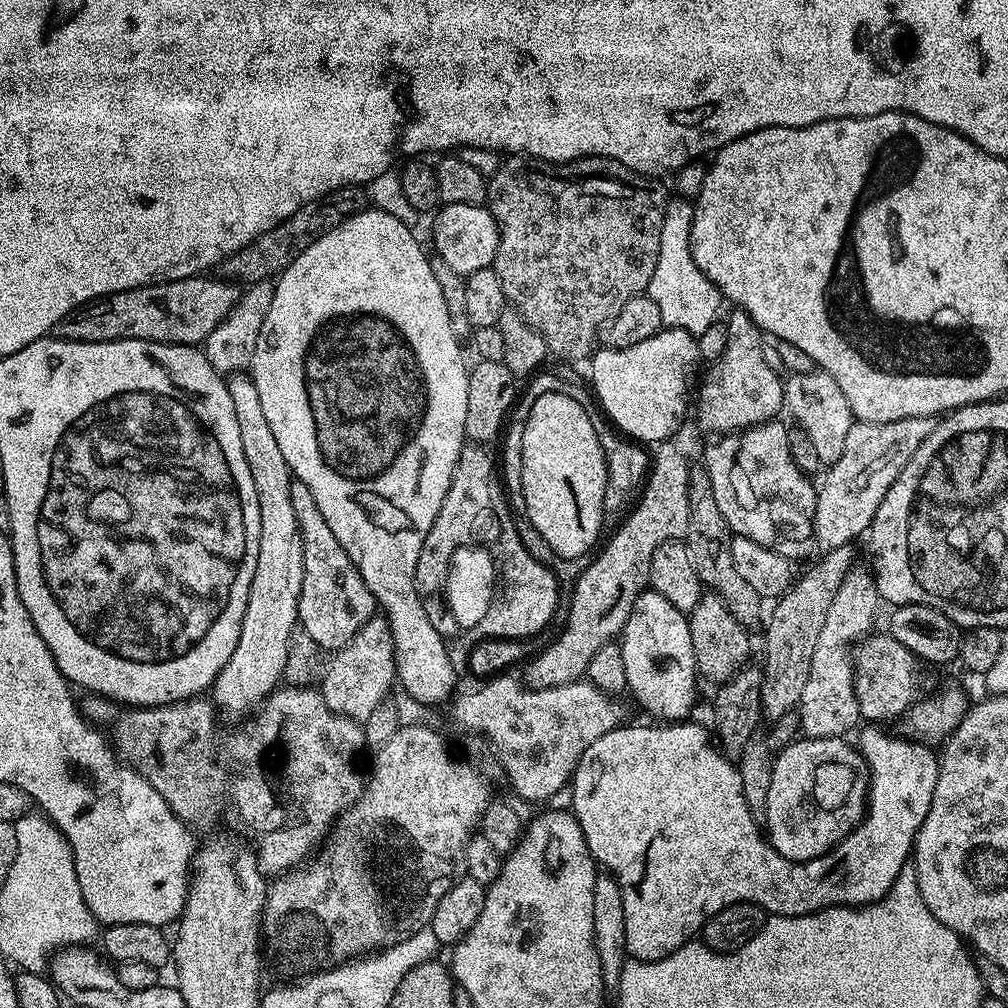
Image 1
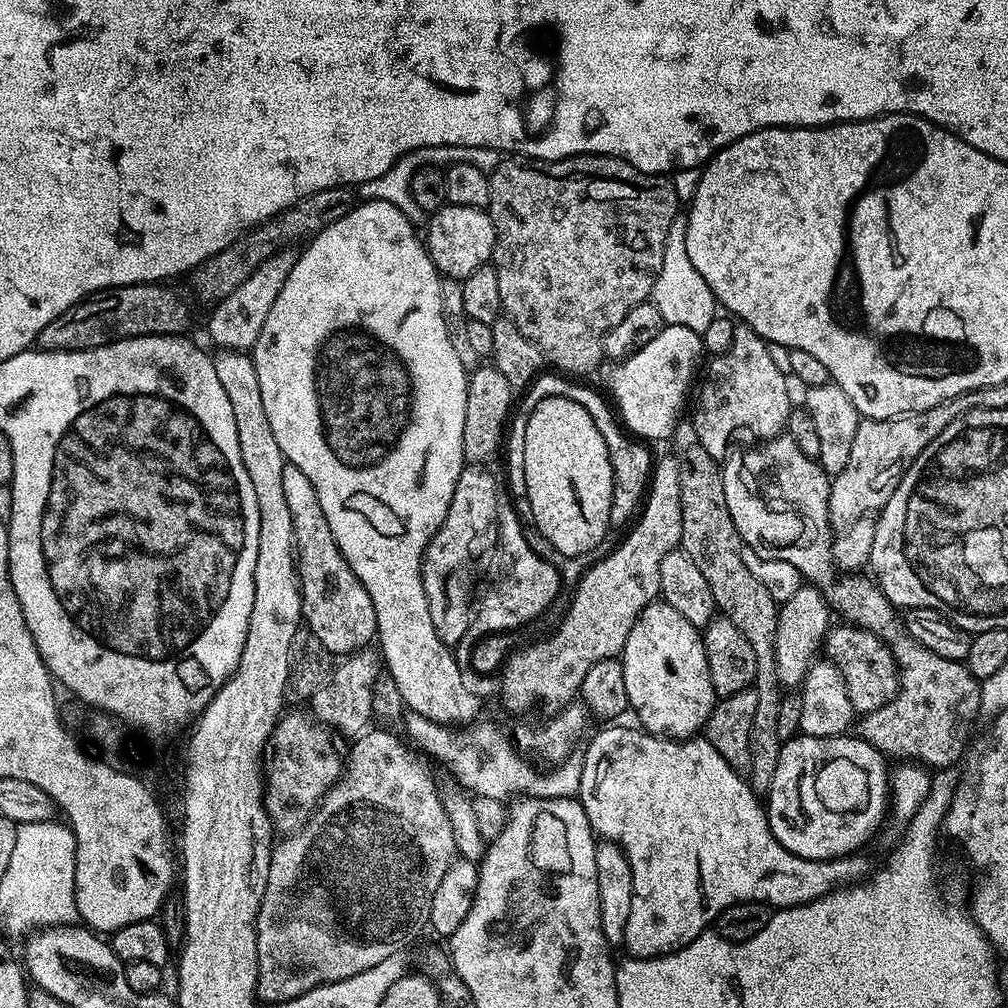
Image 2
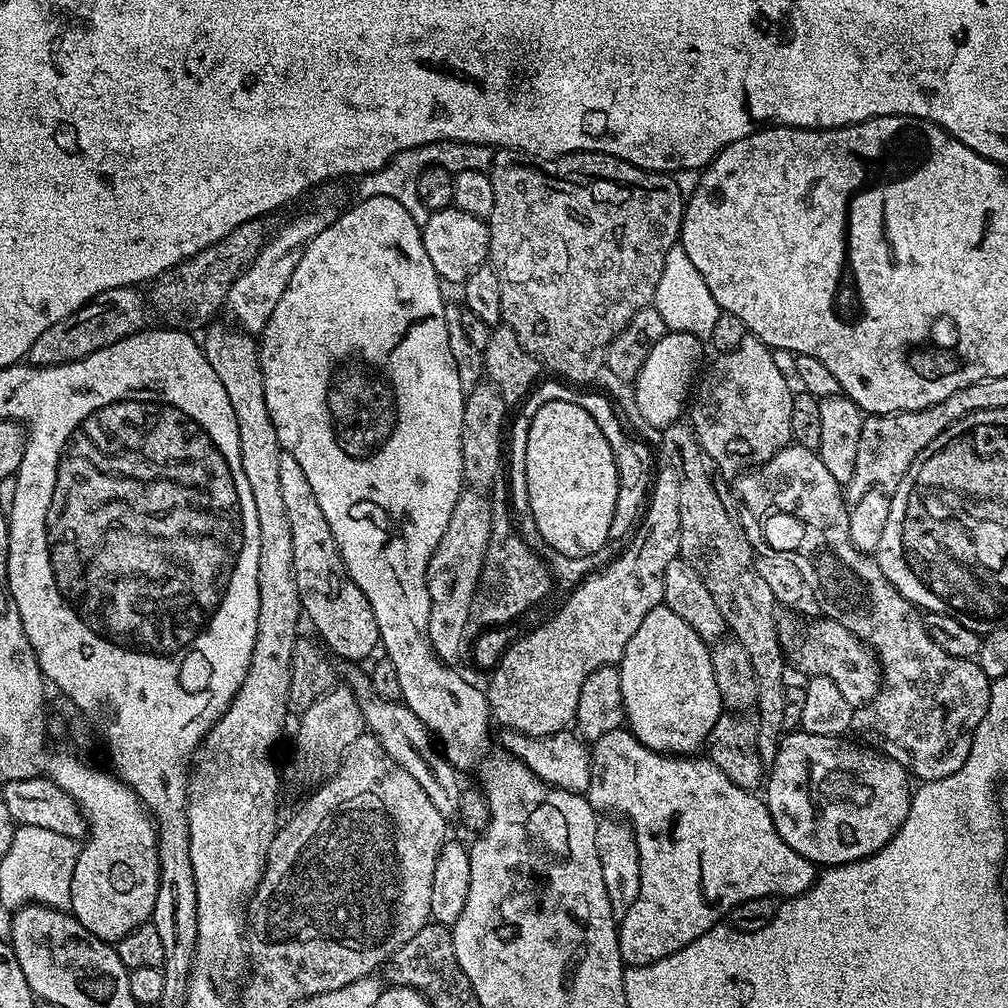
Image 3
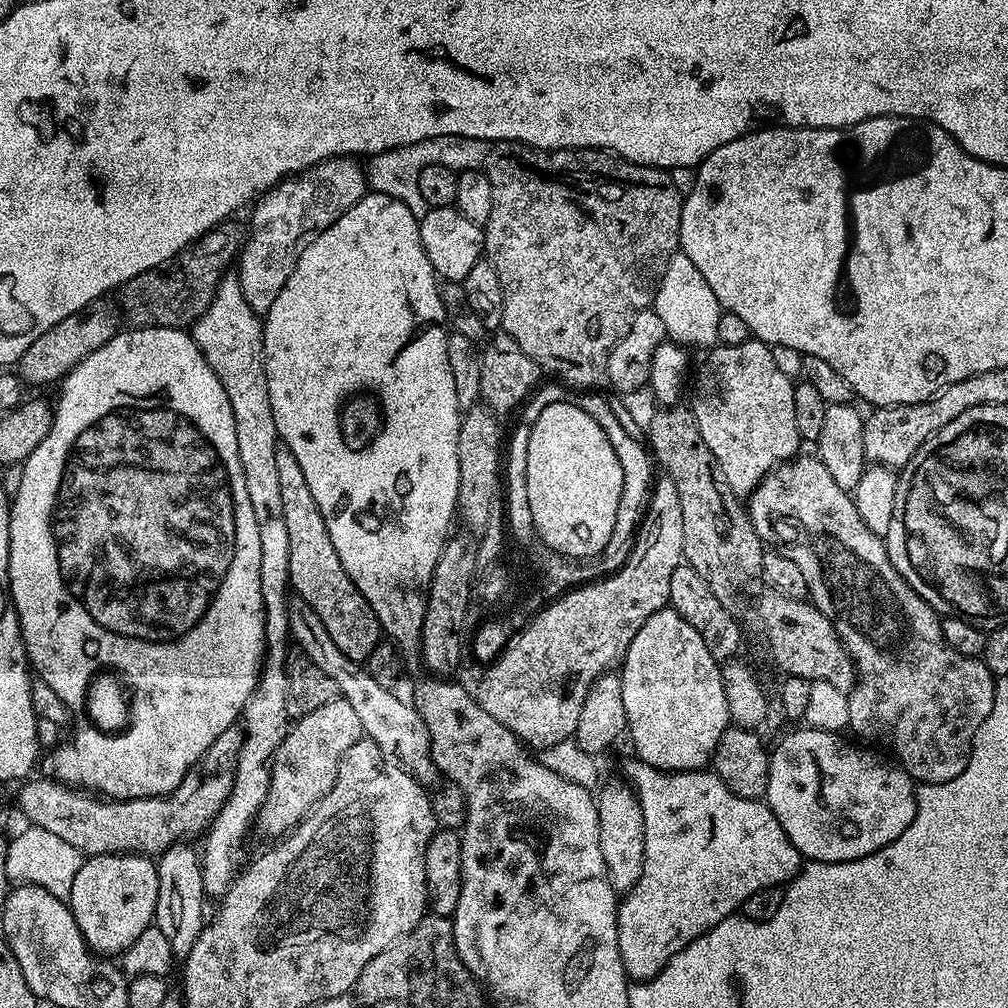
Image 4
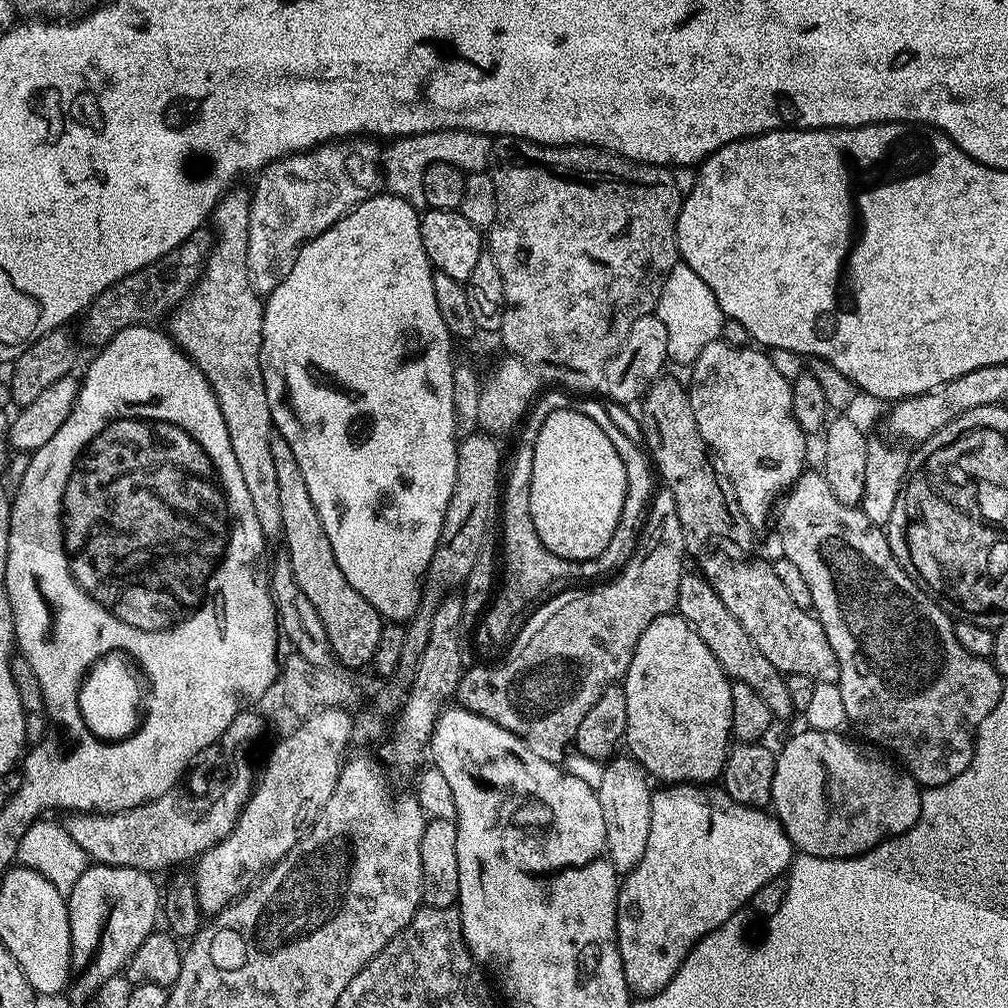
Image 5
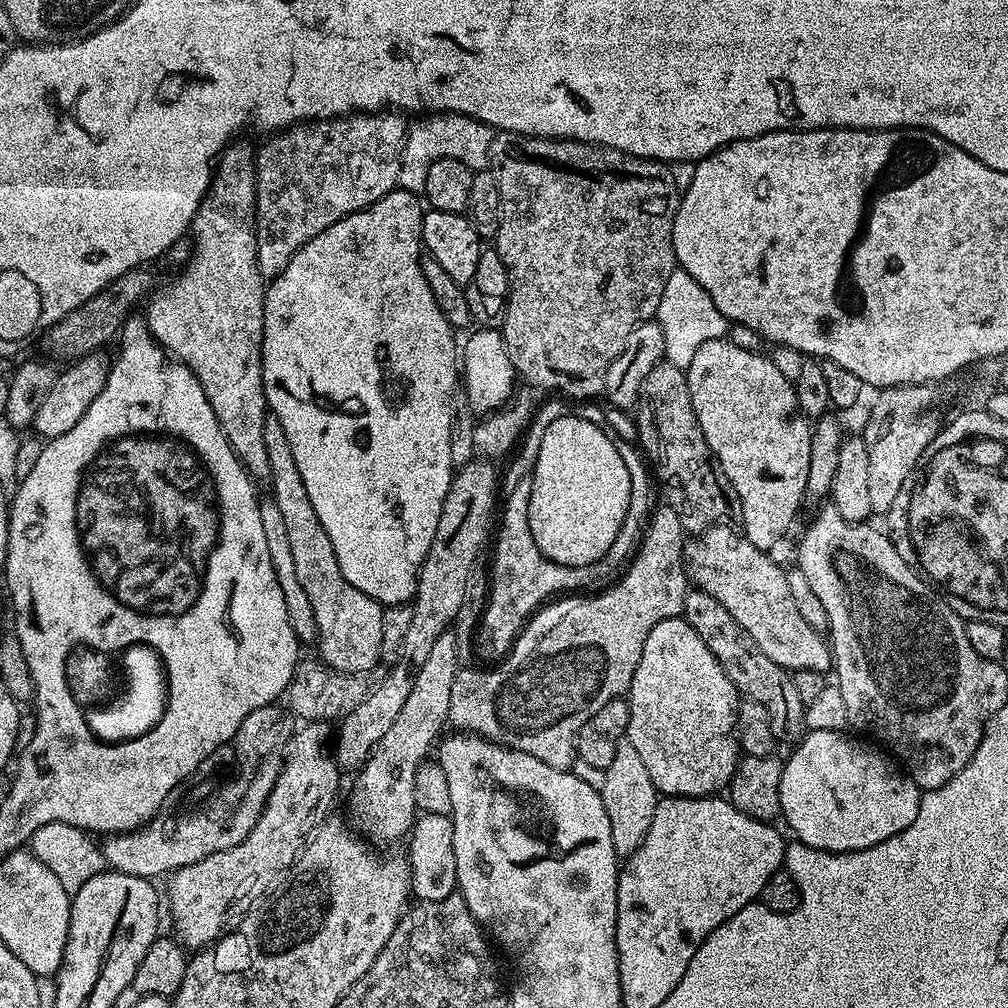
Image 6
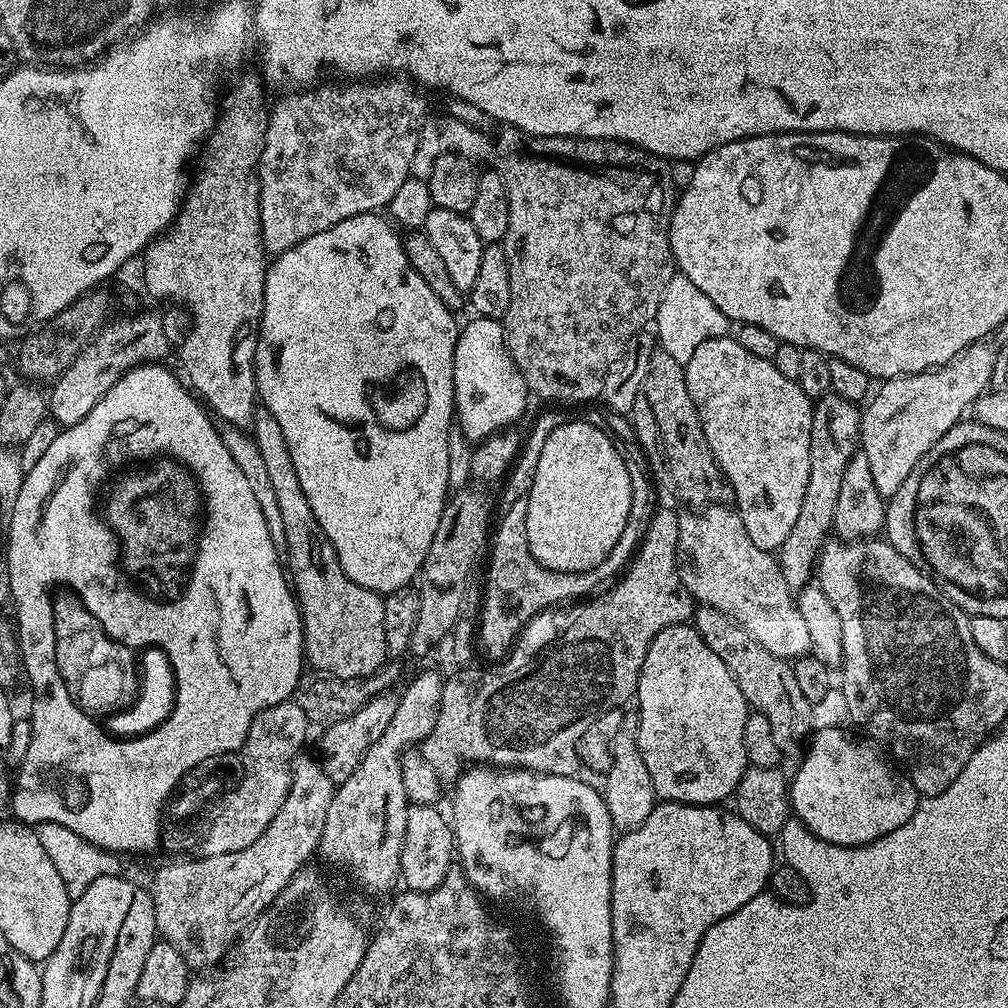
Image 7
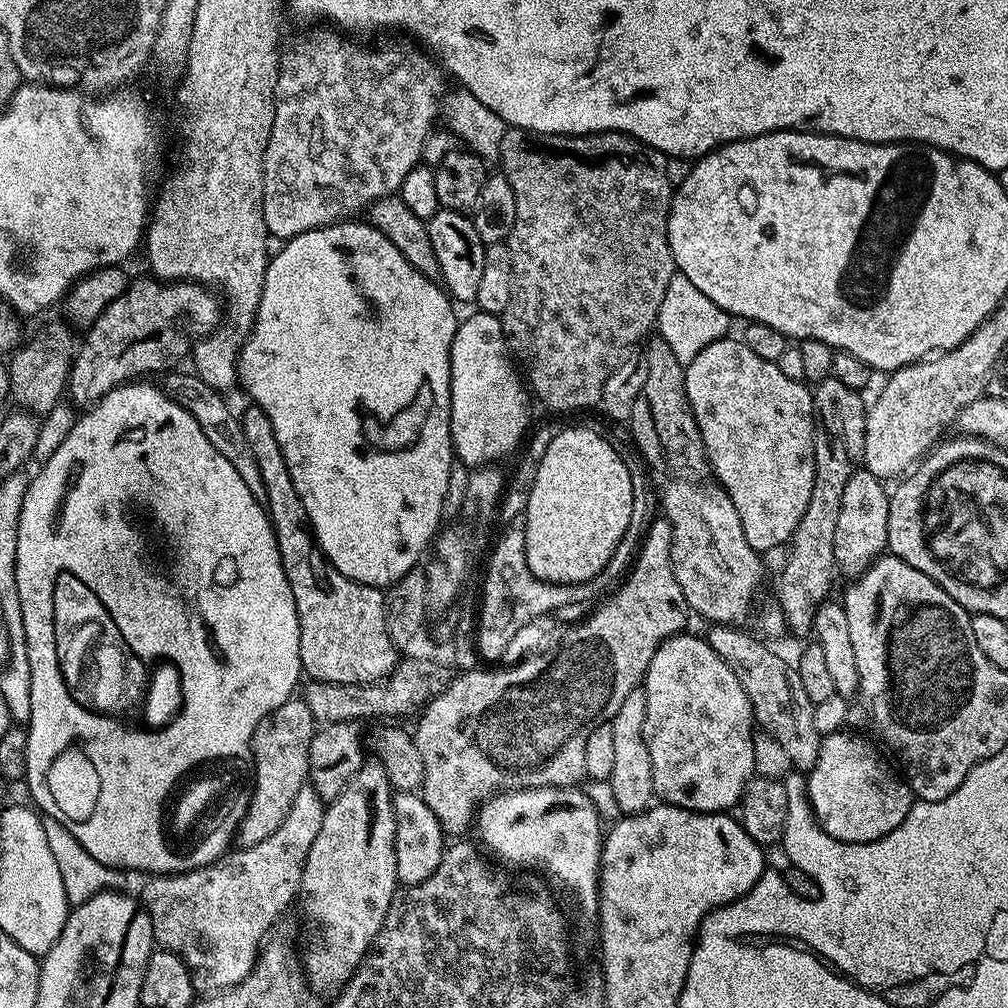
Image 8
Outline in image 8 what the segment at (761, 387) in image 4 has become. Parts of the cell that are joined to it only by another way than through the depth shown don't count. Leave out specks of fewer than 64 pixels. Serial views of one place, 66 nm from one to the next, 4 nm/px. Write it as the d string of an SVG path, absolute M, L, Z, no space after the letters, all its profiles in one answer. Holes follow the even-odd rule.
M725 338L706 346L706 350L702 350L702 354L695 356L685 367L686 398L690 402L694 418L698 422L698 430L702 434L704 453L708 455L711 475L716 475L715 483L723 488L725 494L730 498L730 502L734 502L734 510L738 510L738 518L742 518L742 534L746 534L746 542L750 542L750 546L757 554L765 554L764 552L770 551L771 548L776 548L779 544L787 545L791 541L802 514L806 514L806 502L810 502L810 490L814 490L816 417L812 407L813 393L801 381L786 378L786 374L782 374L782 370L778 370L776 361L758 358L758 354L754 354L754 350L750 350L750 346L746 346L743 339L732 339Z

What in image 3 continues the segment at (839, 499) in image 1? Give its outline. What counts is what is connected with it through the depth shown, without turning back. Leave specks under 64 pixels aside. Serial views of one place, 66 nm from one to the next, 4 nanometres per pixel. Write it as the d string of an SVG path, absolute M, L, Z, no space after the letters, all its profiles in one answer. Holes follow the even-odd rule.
M982 378L982 382L970 382L970 386L962 386L962 390L954 390L950 398L942 398L942 402L934 402L934 406L926 406L922 410L906 410L891 412L881 416L865 415L862 434L858 434L858 454L854 458L854 474L846 485L846 496L855 502L872 489L891 490L896 487L906 470L954 422L966 418L966 414L978 410L994 410L992 404L1000 404L1000 380L998 378Z

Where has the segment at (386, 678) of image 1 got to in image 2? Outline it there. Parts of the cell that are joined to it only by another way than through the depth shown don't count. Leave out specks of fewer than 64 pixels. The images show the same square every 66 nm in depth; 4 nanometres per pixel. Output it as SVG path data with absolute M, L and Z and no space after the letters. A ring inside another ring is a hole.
M371 647L362 648L345 656L332 669L332 677L325 682L322 690L314 694L310 701L310 711L321 724L335 730L341 737L355 738L365 731L368 723L373 723L372 691L374 682L380 677L382 660Z

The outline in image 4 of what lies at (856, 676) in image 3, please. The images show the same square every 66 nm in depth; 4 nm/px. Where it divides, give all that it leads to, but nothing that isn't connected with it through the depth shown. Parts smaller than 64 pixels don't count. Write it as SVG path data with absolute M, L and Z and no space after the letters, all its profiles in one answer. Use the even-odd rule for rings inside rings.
M775 590L767 591L761 594L756 604L756 616L760 619L764 640L772 651L772 660L781 668L781 673L810 681L830 682L830 686L838 686L838 690L851 692L856 684L856 665L830 618L807 599L795 600Z

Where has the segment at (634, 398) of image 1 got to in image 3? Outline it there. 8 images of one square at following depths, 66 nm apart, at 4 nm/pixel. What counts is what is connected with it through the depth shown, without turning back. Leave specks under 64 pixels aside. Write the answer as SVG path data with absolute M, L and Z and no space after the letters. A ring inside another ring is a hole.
M665 332L664 337L650 350L646 362L642 362L642 370L636 375L636 408L640 416L655 430L663 430L669 424L675 424L685 415L686 401L690 389L697 379L696 367L706 352L706 344L701 337L685 332ZM696 376L696 377L695 377ZM692 379L693 384L692 384ZM692 384L692 385L691 385ZM688 387L689 392L688 392ZM688 396L688 397L687 397ZM684 399L685 404L684 404Z

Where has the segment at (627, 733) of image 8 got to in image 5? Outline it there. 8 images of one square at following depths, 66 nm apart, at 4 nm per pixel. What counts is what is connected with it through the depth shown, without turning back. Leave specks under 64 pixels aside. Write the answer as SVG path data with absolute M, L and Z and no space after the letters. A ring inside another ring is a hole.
M617 754L603 767L602 784L596 789L596 797L602 806L602 818L606 818L606 855L617 873L627 874L642 862L642 854L646 854L646 842L650 842L650 810L654 788L648 785L648 773L631 755Z

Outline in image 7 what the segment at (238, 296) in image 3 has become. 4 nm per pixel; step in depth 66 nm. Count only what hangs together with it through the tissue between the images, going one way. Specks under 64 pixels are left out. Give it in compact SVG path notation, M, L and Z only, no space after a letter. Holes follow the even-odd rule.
M400 78L388 79L392 80L384 80L381 84L368 84L372 82L344 82L341 88L331 88L330 85L321 83L311 90L296 90L293 91L296 92L293 96L282 97L277 102L276 108L274 104L268 117L266 146L262 150L262 158L260 159L260 229L264 235L265 253L278 257L286 250L298 246L298 242L302 242L322 230L330 230L330 226L334 226L346 218L357 216L363 212L379 213L381 210L389 207L391 199L394 198L398 188L410 176L414 150L418 150L420 131L426 117L429 115L430 109L428 109L427 102L415 92L417 89L407 79L404 79L405 81L396 80Z

